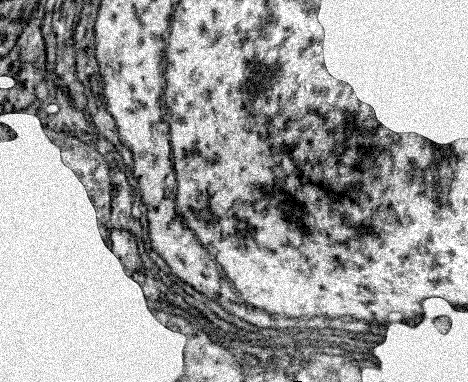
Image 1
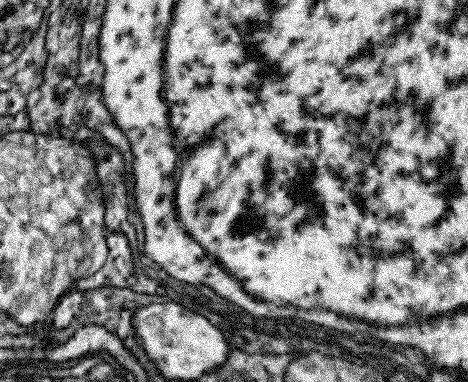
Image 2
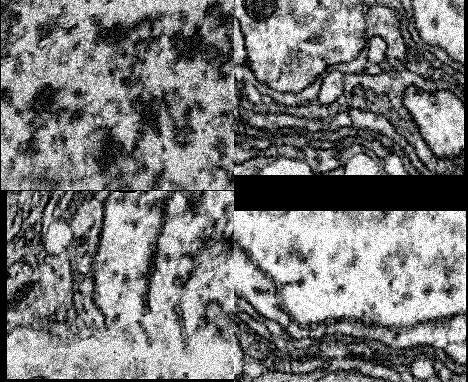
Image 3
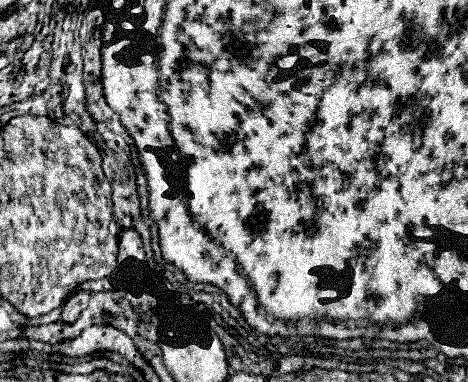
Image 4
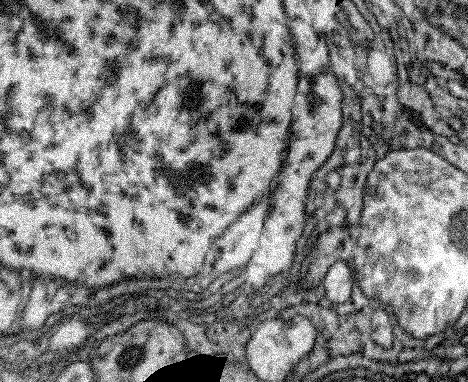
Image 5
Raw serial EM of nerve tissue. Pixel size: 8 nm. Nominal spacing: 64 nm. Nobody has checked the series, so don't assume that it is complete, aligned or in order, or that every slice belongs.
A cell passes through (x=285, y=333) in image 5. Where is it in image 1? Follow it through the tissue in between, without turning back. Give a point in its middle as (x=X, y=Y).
(x=193, y=373)

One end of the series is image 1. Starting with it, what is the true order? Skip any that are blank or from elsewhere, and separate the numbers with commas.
1, 2, 4, 3, 5

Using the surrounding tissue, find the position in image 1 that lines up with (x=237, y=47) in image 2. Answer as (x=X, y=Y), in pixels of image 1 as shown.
(x=236, y=48)

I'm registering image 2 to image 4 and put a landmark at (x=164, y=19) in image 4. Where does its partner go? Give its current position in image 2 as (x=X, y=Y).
(x=174, y=22)

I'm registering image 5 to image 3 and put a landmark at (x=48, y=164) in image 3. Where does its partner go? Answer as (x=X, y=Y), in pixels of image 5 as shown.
(x=174, y=160)

